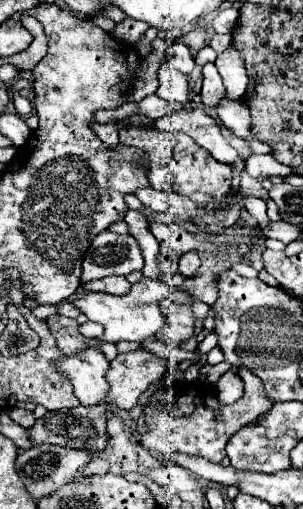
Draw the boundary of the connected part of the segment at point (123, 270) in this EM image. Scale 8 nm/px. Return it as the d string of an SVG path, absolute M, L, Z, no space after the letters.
M103 231L91 243L85 261L81 285L103 279L107 275L129 275L143 267L143 255L139 243L131 235L117 235Z

